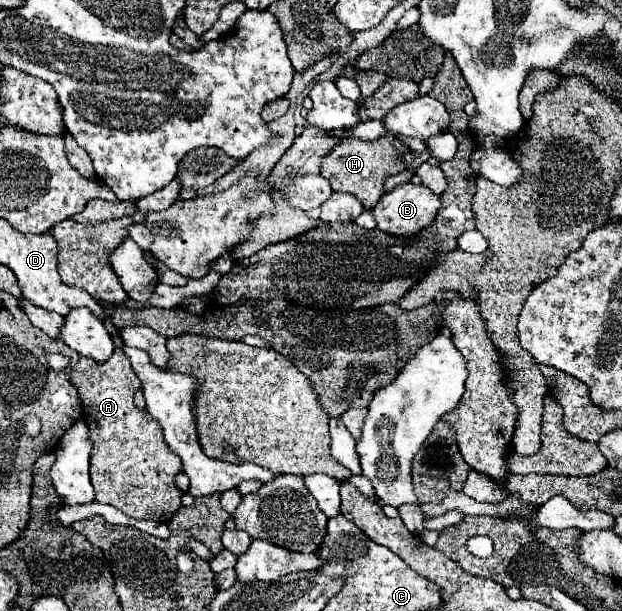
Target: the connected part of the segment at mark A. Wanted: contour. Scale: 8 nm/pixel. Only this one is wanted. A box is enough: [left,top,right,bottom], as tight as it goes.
[71,349,181,523]

